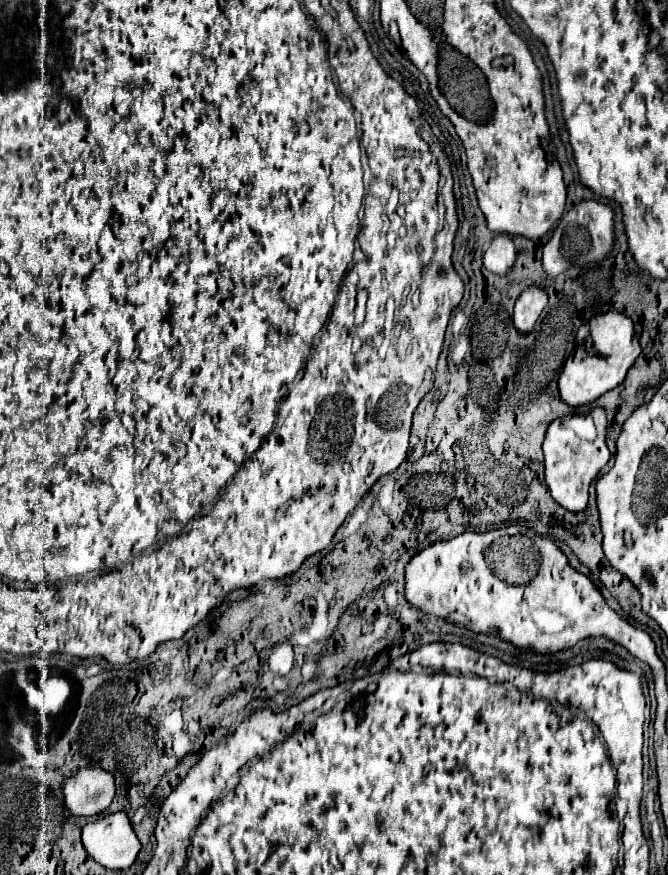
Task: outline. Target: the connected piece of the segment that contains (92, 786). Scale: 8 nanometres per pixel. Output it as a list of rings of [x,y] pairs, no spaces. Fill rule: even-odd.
[[[100,767],[80,769],[64,783],[64,801],[74,815],[96,817],[104,813],[110,807],[114,793],[116,787],[112,773]]]

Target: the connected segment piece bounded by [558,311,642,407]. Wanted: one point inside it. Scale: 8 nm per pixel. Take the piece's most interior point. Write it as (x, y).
(584, 378)

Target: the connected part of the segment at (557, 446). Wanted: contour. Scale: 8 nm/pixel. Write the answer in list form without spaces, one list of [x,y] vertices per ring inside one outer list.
[[[594,407],[594,423],[598,429],[598,435],[594,441],[584,441],[580,439],[574,431],[564,429],[560,419],[552,421],[546,439],[542,444],[544,463],[546,463],[546,483],[556,499],[558,505],[562,505],[568,511],[584,511],[588,505],[588,487],[592,479],[598,475],[598,471],[608,463],[610,451],[606,447],[606,427],[608,427],[608,417],[602,407]]]

